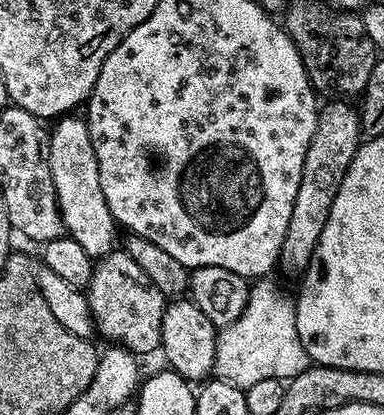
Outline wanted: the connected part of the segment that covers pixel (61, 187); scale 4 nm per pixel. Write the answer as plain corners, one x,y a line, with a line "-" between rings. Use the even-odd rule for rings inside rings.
62,116
52,123
49,136
49,163
51,178
55,180
55,196
65,221
68,237
73,238
94,260
100,260
115,249
113,242
119,227
113,221
111,208
103,196
99,180
99,160
91,144
89,123
84,117

